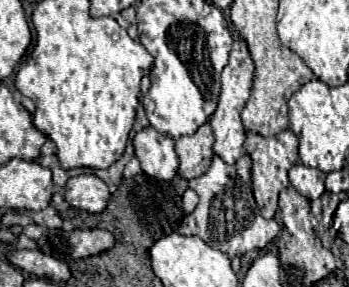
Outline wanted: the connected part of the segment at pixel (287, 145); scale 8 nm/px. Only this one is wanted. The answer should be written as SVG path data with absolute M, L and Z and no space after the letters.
M289 129L277 133L275 137L263 137L263 135L255 135L255 133L247 133L245 139L245 151L251 155L253 159L253 169L251 169L251 185L253 185L253 195L257 201L257 207L261 209L261 215L265 219L273 219L279 205L277 205L277 197L283 189L289 187L289 179L287 179L287 171L299 161L299 141L295 137L295 133L291 133Z

